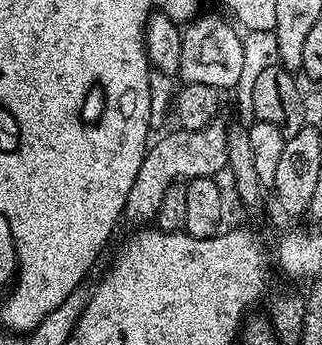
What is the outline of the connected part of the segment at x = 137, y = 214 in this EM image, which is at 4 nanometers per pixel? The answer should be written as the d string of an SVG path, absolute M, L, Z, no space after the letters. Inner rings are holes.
M215 121L205 129L174 130L175 132L156 140L146 149L139 174L128 193L124 217L128 222L147 224L154 221L166 195L167 188L192 178L216 177L219 171L226 169L228 162L226 136L228 129L222 121ZM149 221L149 222L147 222Z

